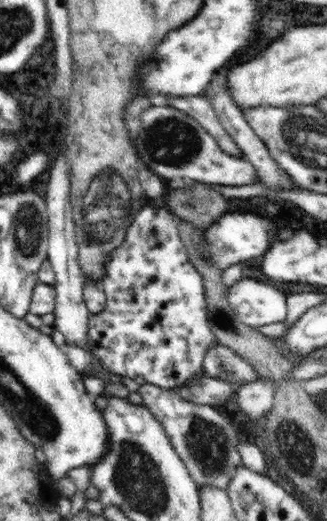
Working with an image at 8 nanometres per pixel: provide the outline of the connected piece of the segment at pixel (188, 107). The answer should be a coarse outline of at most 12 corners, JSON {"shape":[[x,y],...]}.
{"shape":[[201,95],[165,97],[166,105],[186,112],[228,155],[243,157]]}

